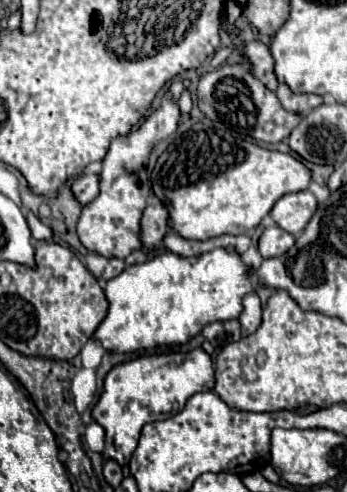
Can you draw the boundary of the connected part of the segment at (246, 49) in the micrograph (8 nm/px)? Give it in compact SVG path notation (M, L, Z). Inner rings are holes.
M244 42L242 46L242 58L252 66L252 74L268 88L276 90L278 80L274 78L274 60L270 58L268 46L262 42Z

